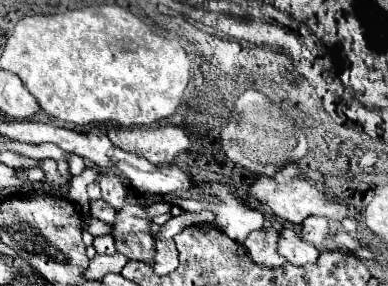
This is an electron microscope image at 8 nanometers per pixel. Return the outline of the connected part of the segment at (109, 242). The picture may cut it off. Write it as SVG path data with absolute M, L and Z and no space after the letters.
M102 235L102 237L96 237L96 239L94 239L94 249L96 249L98 253L106 253L106 255L116 253L116 247L114 247L114 237L112 237L112 235Z

